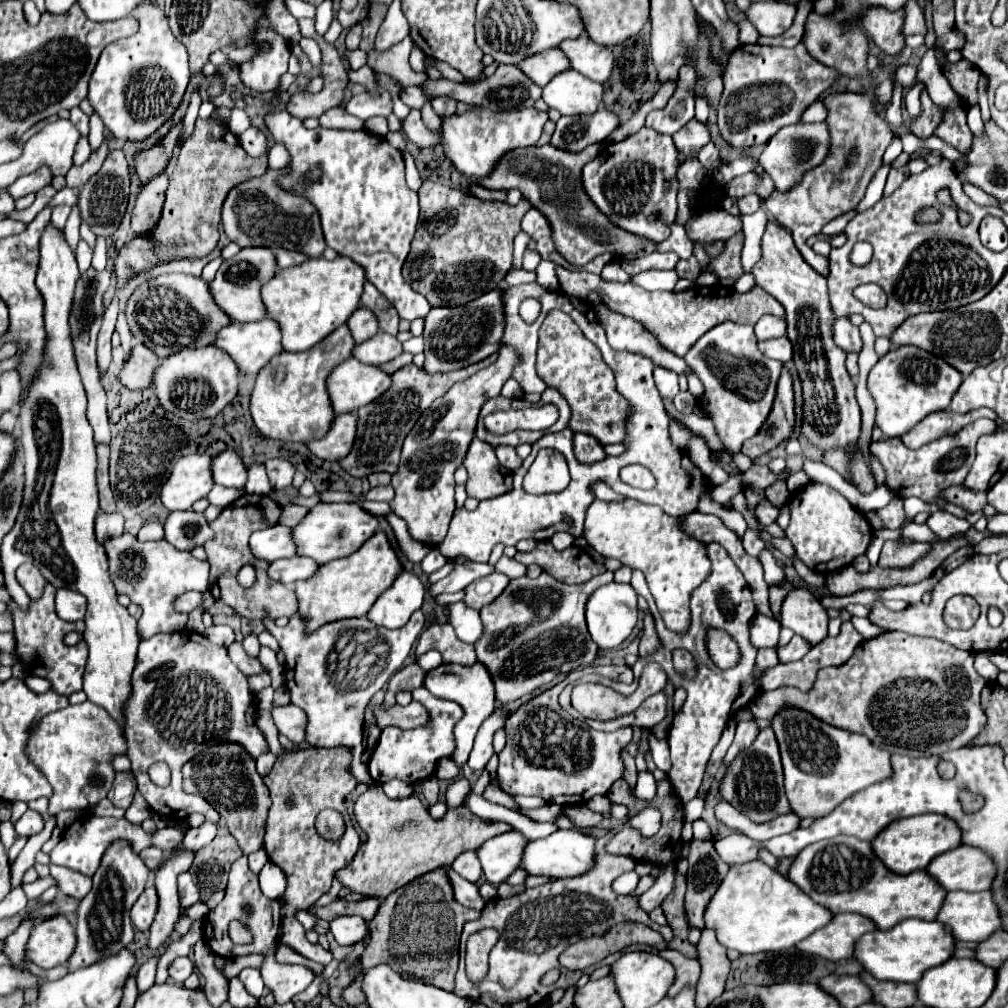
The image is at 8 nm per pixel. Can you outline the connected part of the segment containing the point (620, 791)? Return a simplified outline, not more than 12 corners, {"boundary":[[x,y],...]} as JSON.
{"boundary":[[616,780],[610,788],[610,800],[628,806],[630,816],[642,812],[626,780]]}

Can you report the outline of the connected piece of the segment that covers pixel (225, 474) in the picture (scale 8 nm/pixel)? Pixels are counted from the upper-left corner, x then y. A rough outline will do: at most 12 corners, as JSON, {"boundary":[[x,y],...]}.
{"boundary":[[232,450],[214,458],[214,482],[242,488],[248,470]]}

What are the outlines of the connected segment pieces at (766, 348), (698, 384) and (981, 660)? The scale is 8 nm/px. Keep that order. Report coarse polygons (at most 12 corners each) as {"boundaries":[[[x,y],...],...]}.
{"boundaries":[[[788,336],[758,342],[764,356],[790,362],[794,356]],[[688,368],[688,390],[696,398],[700,398],[704,393],[702,382],[698,376]],[[982,652],[974,668],[986,682],[996,682],[1000,670]]]}

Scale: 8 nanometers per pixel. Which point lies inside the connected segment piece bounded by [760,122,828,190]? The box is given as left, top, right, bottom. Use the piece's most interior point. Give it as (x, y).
(779, 154)

